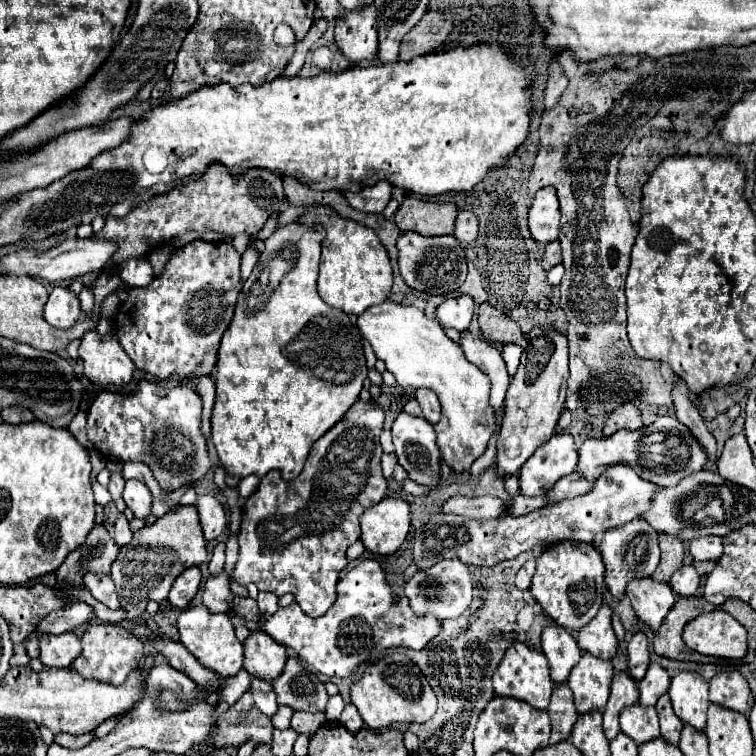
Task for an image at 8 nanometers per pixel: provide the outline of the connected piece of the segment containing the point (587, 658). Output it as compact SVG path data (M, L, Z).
M583 654L579 664L569 674L569 688L579 714L593 710L603 712L609 700L609 688L613 678L611 662L603 662L591 654Z

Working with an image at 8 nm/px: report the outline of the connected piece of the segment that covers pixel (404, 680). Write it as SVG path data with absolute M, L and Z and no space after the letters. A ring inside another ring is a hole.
M401 652L389 654L367 666L363 676L351 684L349 694L351 704L357 706L361 718L371 730L381 730L395 722L427 722L437 710L437 696L427 678L421 674L419 666Z

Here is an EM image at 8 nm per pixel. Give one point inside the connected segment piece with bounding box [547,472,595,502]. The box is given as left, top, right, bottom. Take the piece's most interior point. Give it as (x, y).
(570, 486)

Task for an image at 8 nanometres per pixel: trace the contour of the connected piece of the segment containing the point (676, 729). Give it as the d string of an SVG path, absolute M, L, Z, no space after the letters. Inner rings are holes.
M665 694L663 698L659 698L659 702L657 702L657 706L655 706L655 708L657 708L659 724L661 724L661 738L663 738L663 740L667 740L669 744L677 746L677 744L679 744L679 734L681 734L683 724L679 724L679 720L673 716L669 696Z

